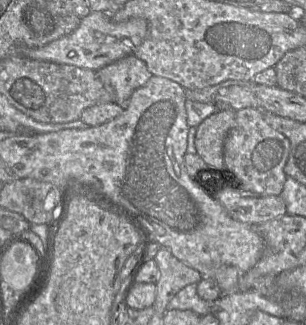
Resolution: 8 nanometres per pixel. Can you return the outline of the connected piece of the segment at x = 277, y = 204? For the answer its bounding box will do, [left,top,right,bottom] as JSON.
[212,178,287,226]

